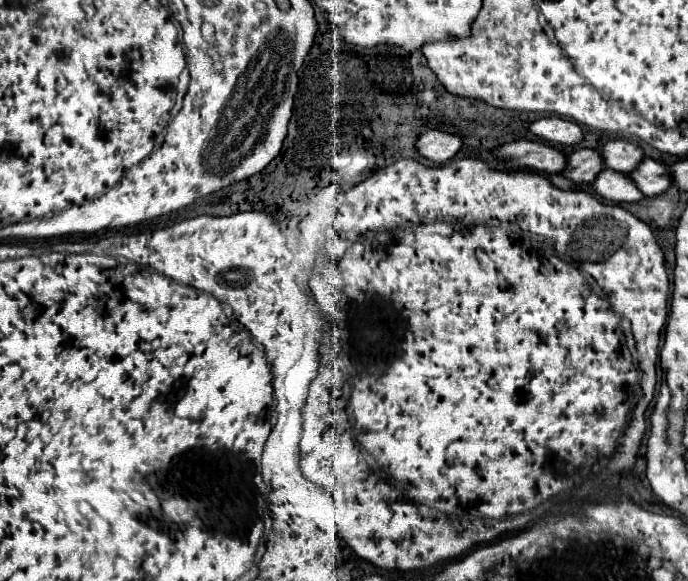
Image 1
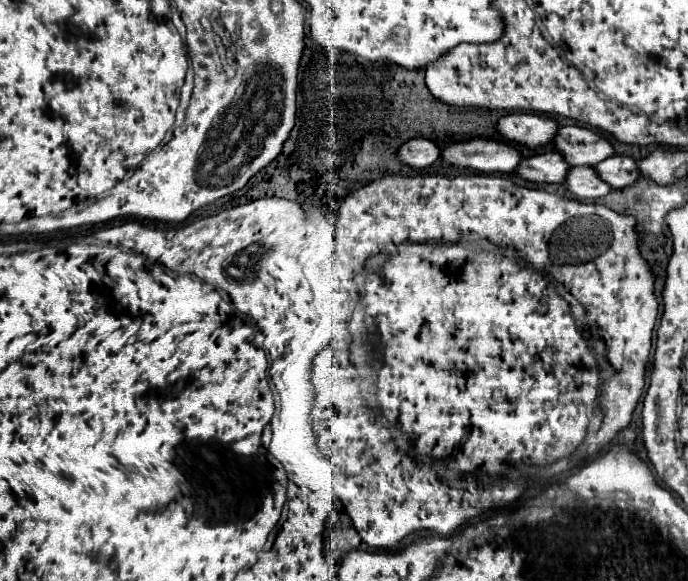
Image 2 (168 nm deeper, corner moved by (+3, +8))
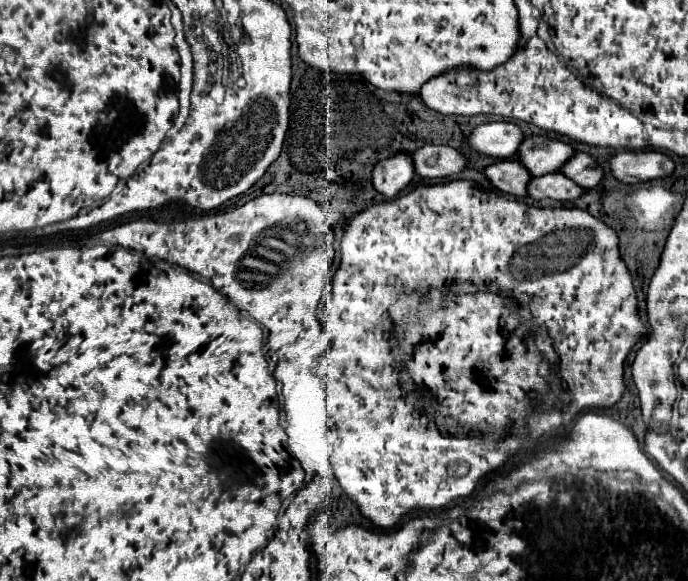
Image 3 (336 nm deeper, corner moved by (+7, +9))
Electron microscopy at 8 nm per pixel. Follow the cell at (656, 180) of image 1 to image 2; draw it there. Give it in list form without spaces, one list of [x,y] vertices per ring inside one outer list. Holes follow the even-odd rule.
[[[612,155],[612,157],[604,159],[602,163],[596,163],[594,171],[612,189],[622,189],[640,177],[636,159],[630,159],[626,155]]]

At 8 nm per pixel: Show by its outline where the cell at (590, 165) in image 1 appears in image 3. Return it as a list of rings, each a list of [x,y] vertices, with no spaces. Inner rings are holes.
[[[500,160],[492,166],[488,166],[486,176],[492,180],[496,188],[500,188],[506,194],[524,198],[528,194],[528,184],[532,180],[532,174],[526,170],[526,166],[518,160]]]

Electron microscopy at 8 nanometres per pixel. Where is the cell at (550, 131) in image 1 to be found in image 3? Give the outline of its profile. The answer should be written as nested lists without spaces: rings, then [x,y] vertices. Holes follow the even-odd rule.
[[[496,120],[496,122],[478,126],[468,140],[472,148],[482,154],[488,154],[494,158],[510,158],[518,152],[524,140],[524,132],[520,126],[512,122]]]

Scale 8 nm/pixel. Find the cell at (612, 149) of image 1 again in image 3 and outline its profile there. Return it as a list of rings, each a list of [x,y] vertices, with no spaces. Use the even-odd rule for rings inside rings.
[[[538,134],[538,136],[528,136],[522,142],[518,154],[520,154],[518,160],[526,164],[532,176],[542,176],[558,172],[576,154],[576,148],[560,138]]]

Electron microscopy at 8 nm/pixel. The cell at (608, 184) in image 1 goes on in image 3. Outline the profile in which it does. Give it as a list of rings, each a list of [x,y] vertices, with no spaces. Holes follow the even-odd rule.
[[[562,172],[544,174],[540,178],[534,178],[528,186],[528,196],[540,200],[540,198],[554,198],[554,200],[576,200],[586,192],[586,188],[578,186],[570,178],[566,178]]]

